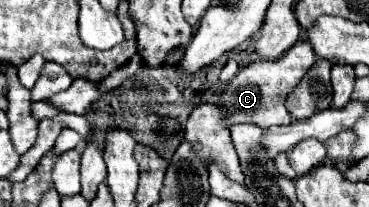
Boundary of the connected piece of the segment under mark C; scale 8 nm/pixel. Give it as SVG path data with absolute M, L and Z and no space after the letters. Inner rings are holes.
M298 41L288 53L280 55L274 61L254 61L248 67L244 67L226 87L224 87L224 101L220 107L228 113L224 113L226 127L234 123L256 123L262 129L268 129L272 125L290 125L292 115L286 109L286 97L292 93L292 89L302 81L302 77L308 73L308 69L314 65L316 55L308 41Z

